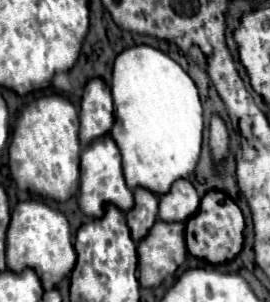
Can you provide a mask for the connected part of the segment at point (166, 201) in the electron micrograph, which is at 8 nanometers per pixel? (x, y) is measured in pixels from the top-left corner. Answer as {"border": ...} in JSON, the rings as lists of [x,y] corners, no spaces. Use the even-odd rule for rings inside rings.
{"border":[[[185,178],[175,182],[171,190],[159,196],[159,214],[165,222],[185,222],[199,208],[199,194]]]}

